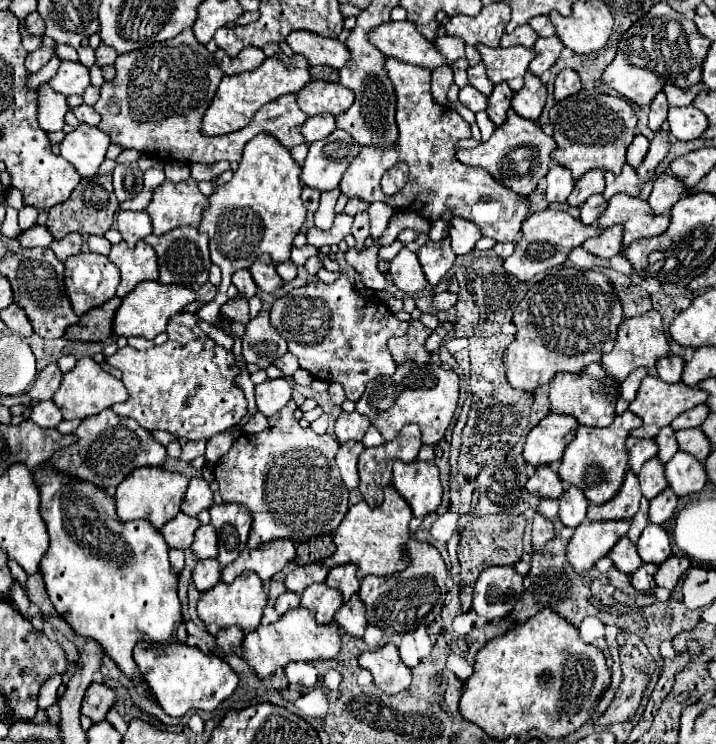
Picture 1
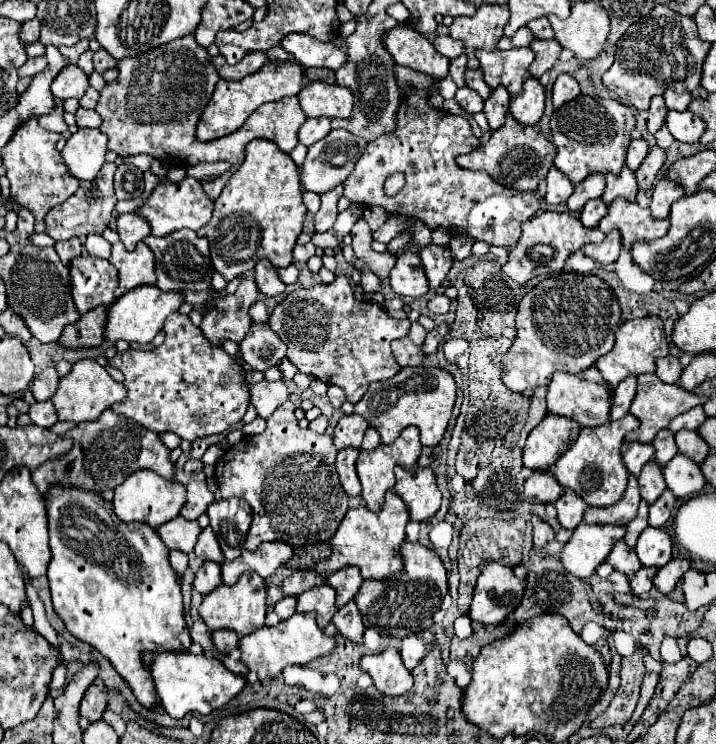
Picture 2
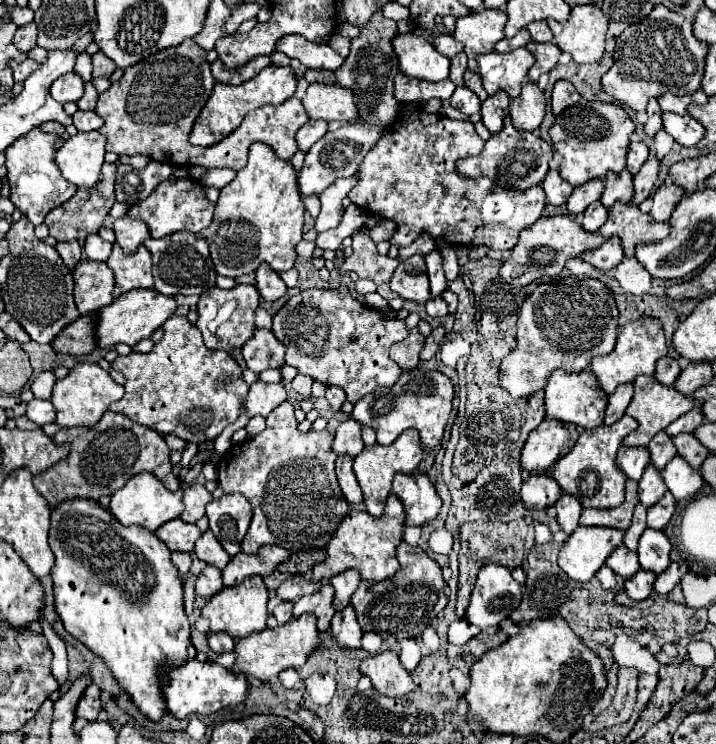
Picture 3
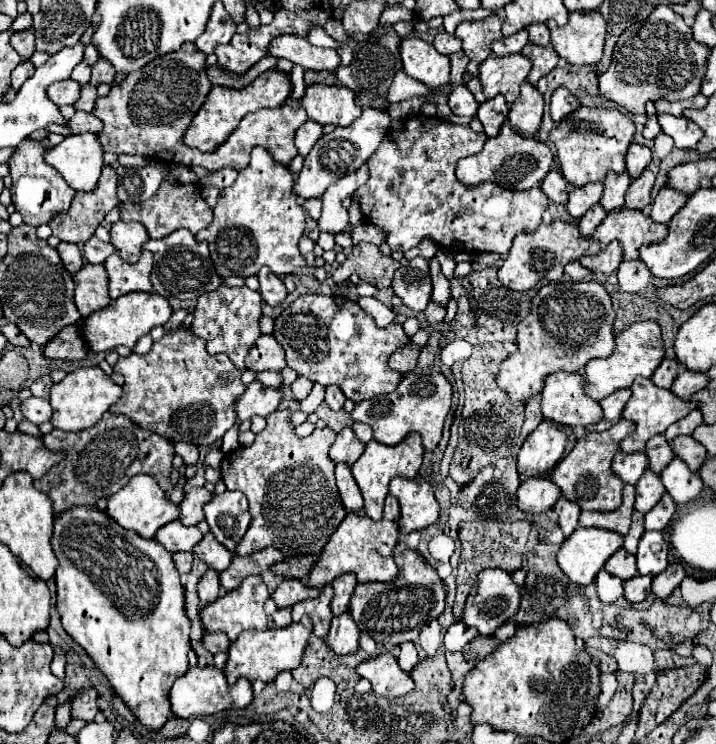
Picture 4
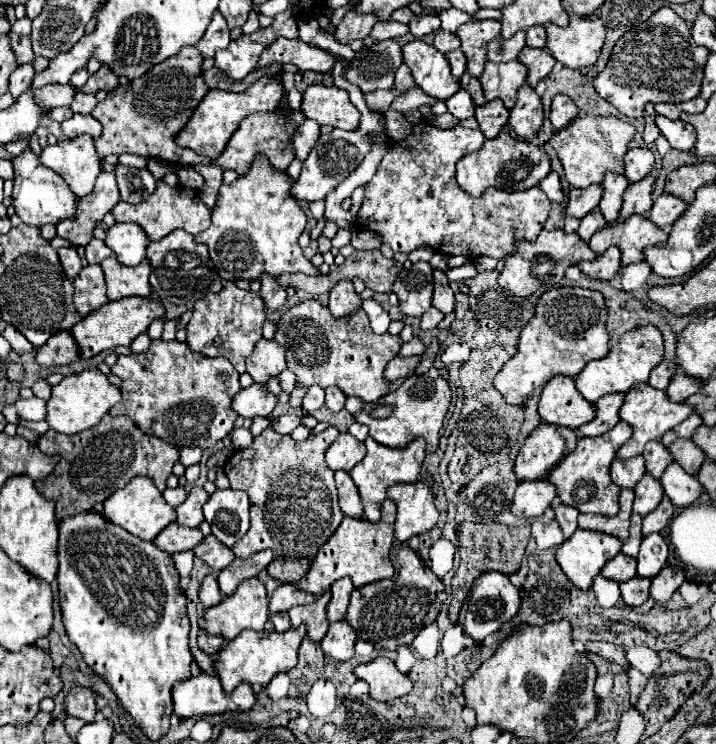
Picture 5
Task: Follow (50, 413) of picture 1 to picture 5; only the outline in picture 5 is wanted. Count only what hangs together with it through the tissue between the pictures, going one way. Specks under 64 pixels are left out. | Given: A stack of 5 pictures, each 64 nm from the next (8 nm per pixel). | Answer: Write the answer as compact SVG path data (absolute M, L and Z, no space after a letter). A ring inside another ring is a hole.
M32 396L28 400L18 400L16 402L16 410L18 410L18 416L24 418L24 420L32 420L32 422L40 422L40 420L46 420L46 402Z

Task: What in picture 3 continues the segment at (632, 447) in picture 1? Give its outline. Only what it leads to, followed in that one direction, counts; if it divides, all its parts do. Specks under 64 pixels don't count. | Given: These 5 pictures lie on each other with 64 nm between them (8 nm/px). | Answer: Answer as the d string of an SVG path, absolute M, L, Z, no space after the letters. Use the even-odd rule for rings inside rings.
M620 446L618 448L618 458L616 464L620 466L620 470L632 478L632 480L640 480L646 464L650 462L650 452L648 448L638 448L638 446Z

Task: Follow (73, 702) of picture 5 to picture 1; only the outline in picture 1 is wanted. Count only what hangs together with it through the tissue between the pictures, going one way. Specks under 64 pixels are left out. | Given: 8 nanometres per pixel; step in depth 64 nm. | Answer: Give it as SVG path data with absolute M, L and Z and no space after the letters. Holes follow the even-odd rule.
M92 682L82 700L82 714L92 718L92 722L102 722L114 704L116 692L106 684Z

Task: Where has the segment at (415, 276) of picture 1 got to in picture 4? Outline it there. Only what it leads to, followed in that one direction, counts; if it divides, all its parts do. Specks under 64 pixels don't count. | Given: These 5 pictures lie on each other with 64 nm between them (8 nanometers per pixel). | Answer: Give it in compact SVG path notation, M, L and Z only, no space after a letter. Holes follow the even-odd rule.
M420 256L412 258L406 266L402 266L394 280L392 280L392 290L396 296L402 298L402 302L420 312L426 310L428 300L430 300L430 272L428 272L428 262Z

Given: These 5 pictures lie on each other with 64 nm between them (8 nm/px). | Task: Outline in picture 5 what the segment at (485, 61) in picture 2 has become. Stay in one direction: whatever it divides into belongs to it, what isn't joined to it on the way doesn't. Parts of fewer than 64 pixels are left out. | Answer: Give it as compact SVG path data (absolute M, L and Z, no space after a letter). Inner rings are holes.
M520 60L512 62L486 62L480 76L486 100L500 98L506 108L514 106L518 88L526 82L528 68Z

